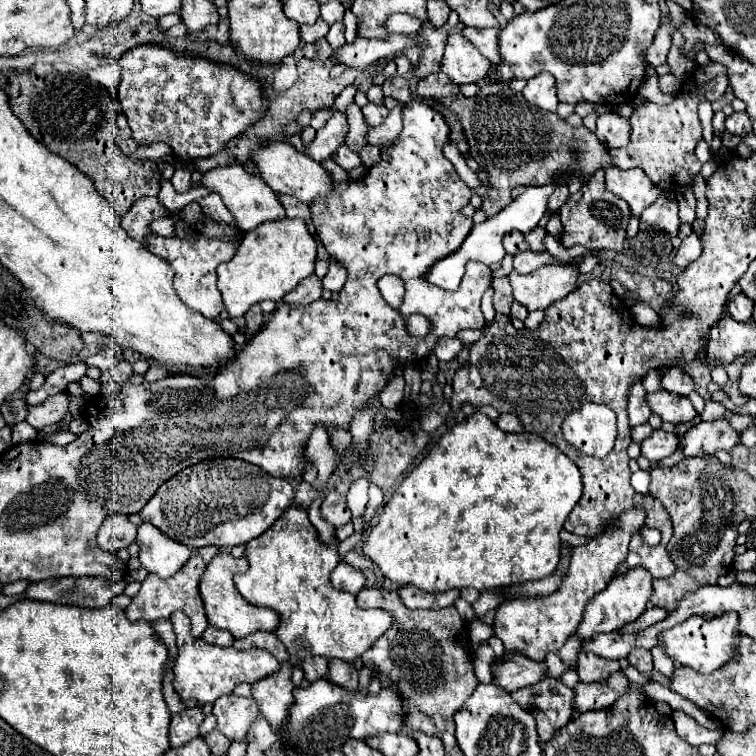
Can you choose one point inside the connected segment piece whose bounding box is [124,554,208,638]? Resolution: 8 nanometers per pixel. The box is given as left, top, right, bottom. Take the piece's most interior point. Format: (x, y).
(158, 598)

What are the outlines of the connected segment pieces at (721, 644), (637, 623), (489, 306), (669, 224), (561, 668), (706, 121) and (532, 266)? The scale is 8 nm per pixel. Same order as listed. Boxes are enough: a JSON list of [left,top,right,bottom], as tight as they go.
[[660,612,740,674],[618,606,668,634],[481,288,495,326],[642,192,680,236],[546,652,570,678],[698,102,713,143],[514,252,558,274]]

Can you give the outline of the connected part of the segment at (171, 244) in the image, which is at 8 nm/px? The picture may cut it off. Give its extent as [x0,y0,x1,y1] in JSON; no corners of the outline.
[142,234,240,318]

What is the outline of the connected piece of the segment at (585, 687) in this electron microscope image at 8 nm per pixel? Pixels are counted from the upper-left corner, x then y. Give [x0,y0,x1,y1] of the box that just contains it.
[574,672,630,712]

